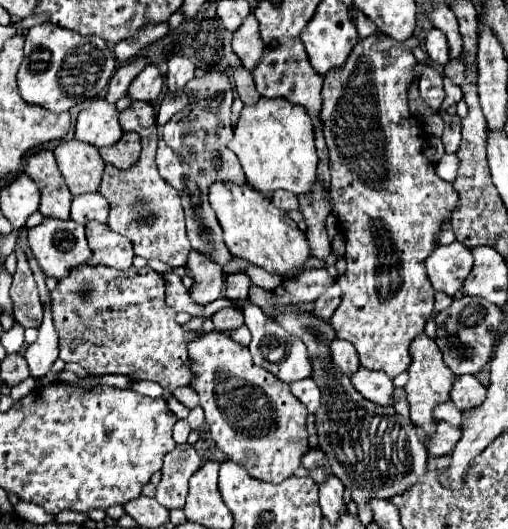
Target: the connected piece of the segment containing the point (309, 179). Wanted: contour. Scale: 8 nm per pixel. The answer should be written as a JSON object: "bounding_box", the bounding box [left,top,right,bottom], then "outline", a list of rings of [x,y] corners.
{"bounding_box":[229,99,317,197],"outline":[[[259,99],[253,105],[243,107],[235,135],[229,141],[229,149],[239,157],[247,181],[261,193],[273,193],[285,189],[297,197],[311,193],[315,185],[317,153],[311,119],[301,105],[293,105],[285,99]]]}

